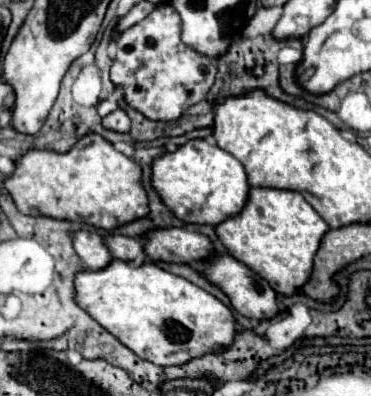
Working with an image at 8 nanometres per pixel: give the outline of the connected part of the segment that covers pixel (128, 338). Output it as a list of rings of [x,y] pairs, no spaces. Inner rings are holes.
[[[113,260],[103,270],[79,272],[75,276],[75,300],[121,344],[157,366],[179,366],[193,358],[225,352],[237,336],[229,306],[157,264],[133,268],[123,260]]]

